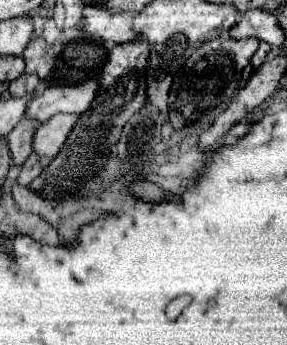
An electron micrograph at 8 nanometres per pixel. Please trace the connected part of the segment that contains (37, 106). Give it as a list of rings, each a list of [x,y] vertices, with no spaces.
[[[88,79],[78,85],[46,87],[44,93],[36,95],[28,103],[26,117],[44,123],[56,113],[84,113],[88,105],[92,105],[92,97],[96,97],[96,89],[100,89],[100,85],[96,85],[96,79]]]

